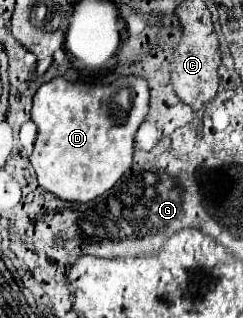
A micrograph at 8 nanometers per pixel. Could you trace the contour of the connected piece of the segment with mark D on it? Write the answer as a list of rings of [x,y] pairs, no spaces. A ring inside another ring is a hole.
[[[134,75],[118,77],[108,85],[72,83],[64,77],[40,85],[32,107],[38,137],[30,155],[40,187],[64,201],[78,203],[92,201],[112,189],[132,165],[134,135],[146,119],[148,107],[148,81]]]

